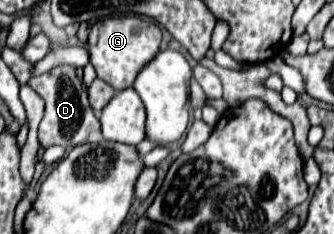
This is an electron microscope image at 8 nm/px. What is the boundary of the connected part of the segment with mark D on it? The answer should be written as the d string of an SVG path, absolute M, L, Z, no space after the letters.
M57 66L49 74L31 78L29 86L35 88L37 94L43 94L45 100L45 116L39 124L39 142L41 146L53 146L61 144L63 148L73 148L79 146L87 140L87 134L91 130L99 130L99 118L95 116L89 98L87 98L87 88L83 86L83 72L75 72L73 66Z

